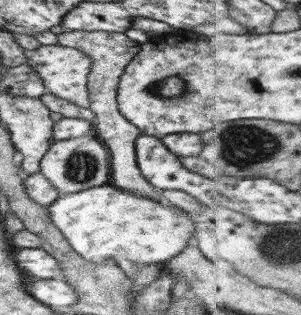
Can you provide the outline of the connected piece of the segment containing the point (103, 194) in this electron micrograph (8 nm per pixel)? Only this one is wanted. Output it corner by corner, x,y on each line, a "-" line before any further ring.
112,184
94,186
74,192
63,194
53,203
47,206
49,217
56,228
64,235
74,253
78,253
84,260
93,264
102,264
106,261
114,261
130,280
136,280
142,265
162,264
168,258
180,254
187,244
193,244
190,238
194,234
194,222
188,218
190,213
182,214
180,210
168,208
170,204
162,204
162,201
144,198
136,194
126,192

